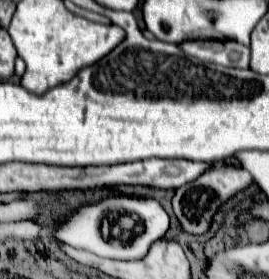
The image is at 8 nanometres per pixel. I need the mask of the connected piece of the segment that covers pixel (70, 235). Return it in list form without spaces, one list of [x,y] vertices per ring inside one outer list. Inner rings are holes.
[[[109,197],[93,205],[85,205],[71,213],[67,221],[57,227],[55,237],[75,249],[85,249],[91,251],[99,257],[107,259],[121,259],[121,261],[135,261],[143,259],[149,251],[149,247],[161,239],[169,229],[169,215],[165,209],[159,205],[155,199],[135,199],[135,197]],[[117,215],[131,215],[135,219],[135,227],[131,235],[127,237],[113,237],[113,223]]]

